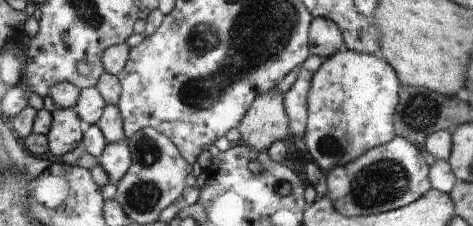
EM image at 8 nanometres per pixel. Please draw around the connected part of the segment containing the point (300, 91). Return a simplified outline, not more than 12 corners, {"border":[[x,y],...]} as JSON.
{"border":[[301,67],[283,94],[295,137],[306,131],[311,72]]}

